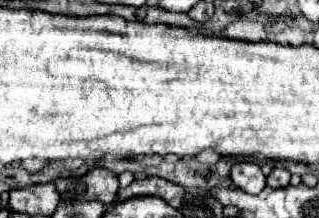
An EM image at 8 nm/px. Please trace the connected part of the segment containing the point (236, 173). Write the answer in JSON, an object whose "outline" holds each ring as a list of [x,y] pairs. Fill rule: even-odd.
{"outline":[[[237,162],[231,168],[231,182],[239,190],[245,190],[249,194],[259,194],[265,188],[265,176],[261,168],[253,162]]]}

